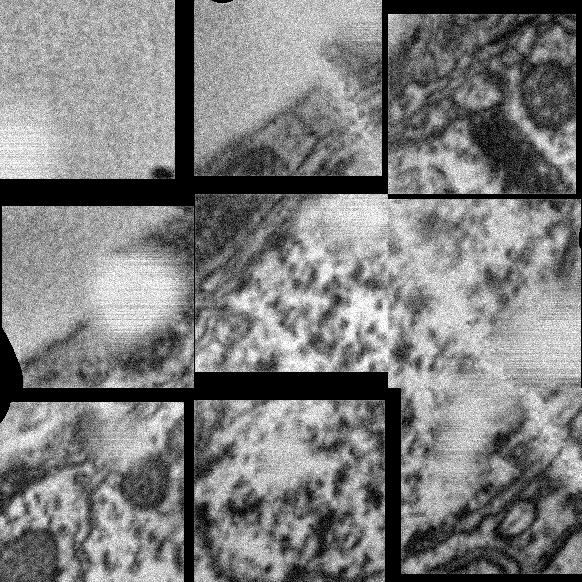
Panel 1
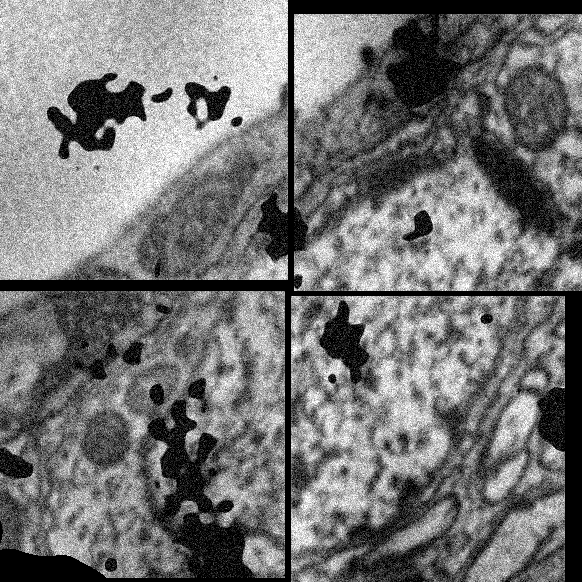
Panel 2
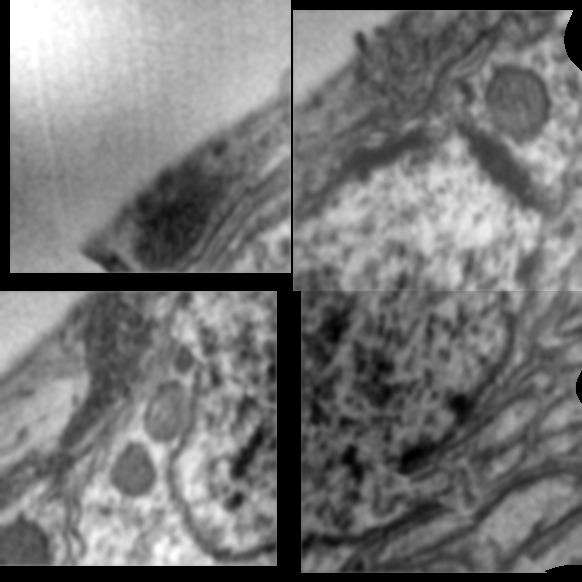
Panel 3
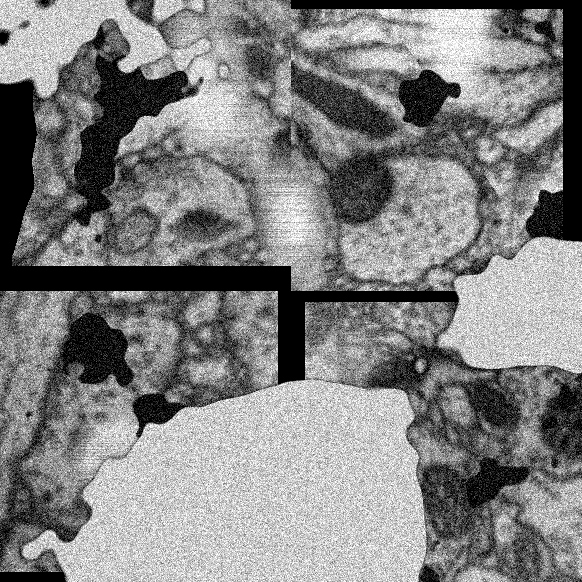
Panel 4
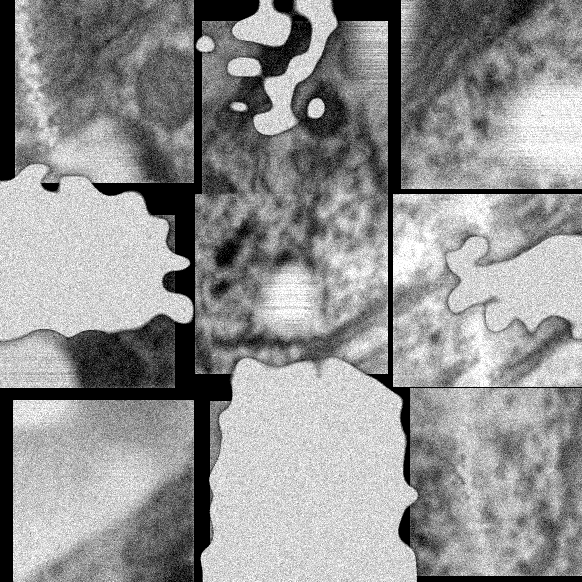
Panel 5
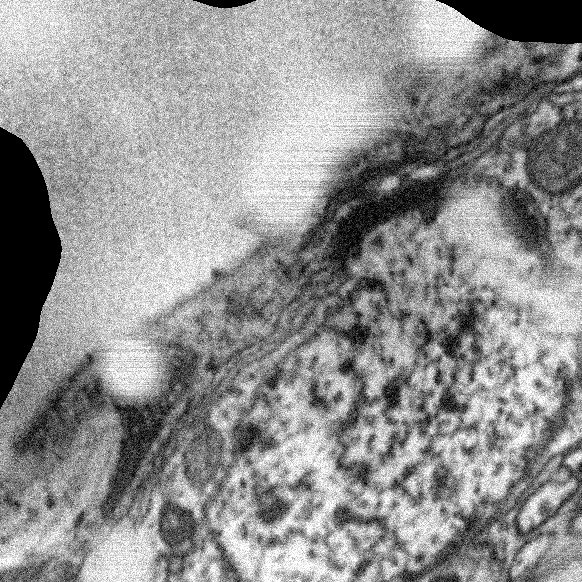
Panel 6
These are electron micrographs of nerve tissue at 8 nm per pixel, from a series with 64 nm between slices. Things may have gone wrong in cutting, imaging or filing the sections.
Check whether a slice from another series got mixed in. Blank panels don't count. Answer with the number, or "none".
4

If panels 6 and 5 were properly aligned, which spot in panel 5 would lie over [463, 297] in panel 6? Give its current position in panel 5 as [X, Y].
[442, 436]

